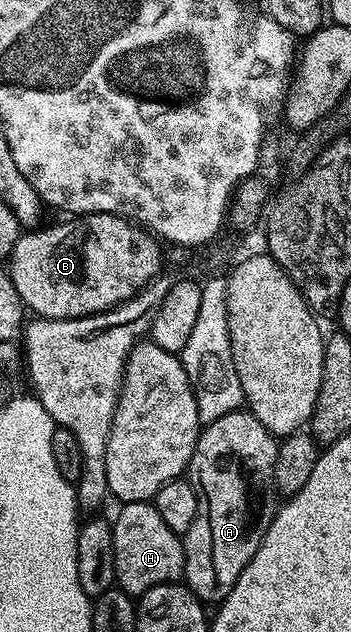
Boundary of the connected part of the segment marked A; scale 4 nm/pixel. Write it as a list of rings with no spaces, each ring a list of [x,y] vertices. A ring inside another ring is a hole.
[[[247,409],[231,411],[218,421],[207,424],[200,432],[186,472],[198,497],[198,513],[194,517],[194,525],[190,525],[187,535],[182,539],[184,544],[182,579],[188,590],[193,591],[196,598],[205,604],[219,604],[228,596],[230,589],[234,589],[242,569],[246,569],[254,553],[258,553],[260,542],[263,541],[272,523],[274,508],[277,506],[276,499],[278,500],[274,481],[277,446],[277,436],[271,435],[266,425],[262,425],[262,421],[258,421],[258,417],[254,417]]]

